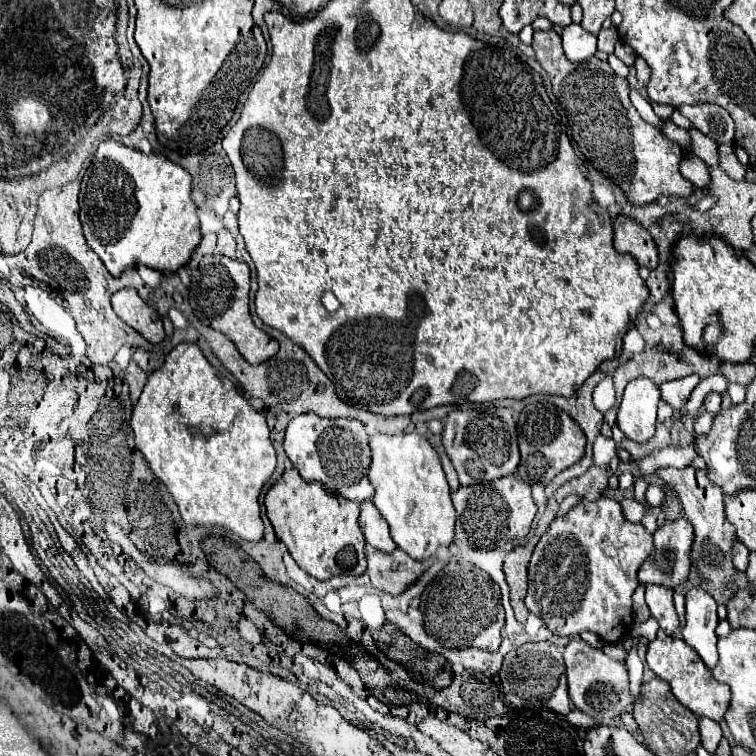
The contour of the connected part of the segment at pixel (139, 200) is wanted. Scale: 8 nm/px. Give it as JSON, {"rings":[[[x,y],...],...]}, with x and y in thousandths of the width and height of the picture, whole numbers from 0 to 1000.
{"rings":[[[153,185],[130,193],[108,235],[106,294],[116,325],[148,365],[183,349],[233,360],[251,344],[267,315],[251,246],[251,230],[214,204],[188,204]]]}

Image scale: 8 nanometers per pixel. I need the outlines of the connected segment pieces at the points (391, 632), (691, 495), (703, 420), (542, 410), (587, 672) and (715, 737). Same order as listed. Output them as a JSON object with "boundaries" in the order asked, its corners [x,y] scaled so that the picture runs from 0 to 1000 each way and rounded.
{"boundaries":[[[[508,825],[500,839],[500,857],[524,878],[537,884],[542,897],[556,905],[569,905],[571,910],[582,913],[595,907],[598,902],[598,884],[585,865],[569,865],[566,860],[558,860],[550,849],[537,844],[532,833],[521,825]]],[[[915,616],[902,619],[902,622],[873,619],[873,622],[868,622],[868,627],[899,659],[905,680],[918,696],[915,749],[921,749],[926,754],[926,759],[931,762],[931,767],[944,772],[944,778],[950,778],[950,780],[966,778],[971,772],[971,759],[974,759],[974,751],[968,746],[968,720],[974,714],[974,704],[958,680],[958,651],[937,635],[931,622],[921,622]]],[[[926,545],[926,550],[918,556],[918,571],[921,574],[937,574],[939,563],[942,563],[942,556],[944,556],[944,548]]],[[[698,529],[685,553],[685,590],[688,614],[685,627],[696,640],[728,640],[735,627],[757,616],[772,603],[775,577],[770,566],[738,537],[720,529]]],[[[770,844],[754,847],[746,862],[746,873],[749,873],[751,913],[754,913],[757,931],[770,942],[780,944],[783,950],[791,950],[791,958],[812,960],[815,958],[812,950],[825,944],[839,929],[839,921],[833,918],[833,910],[831,910],[828,881],[817,873],[810,873],[796,860],[783,857]]],[[[926,950],[926,971],[929,971],[929,987],[944,997],[950,989],[950,981],[955,976],[955,963],[950,955],[939,950]]]]}

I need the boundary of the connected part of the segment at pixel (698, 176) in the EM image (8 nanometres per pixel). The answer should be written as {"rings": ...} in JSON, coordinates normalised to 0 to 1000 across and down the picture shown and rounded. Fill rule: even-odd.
{"rings":[[[910,204],[902,214],[899,214],[899,228],[902,233],[907,233],[923,251],[934,251],[939,246],[939,222],[934,220],[934,214],[929,214],[926,209],[921,209],[918,204]]]}

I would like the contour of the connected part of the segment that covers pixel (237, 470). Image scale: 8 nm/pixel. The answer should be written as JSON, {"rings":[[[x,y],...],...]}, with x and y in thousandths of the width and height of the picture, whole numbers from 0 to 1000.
{"rings":[[[241,452],[235,458],[230,458],[225,463],[225,468],[220,471],[214,487],[204,489],[198,497],[196,497],[196,505],[175,542],[175,556],[172,556],[172,563],[180,574],[180,593],[190,601],[190,606],[196,608],[201,624],[220,640],[222,651],[228,653],[230,664],[235,667],[238,672],[238,680],[243,685],[246,693],[270,693],[270,696],[296,696],[302,701],[307,701],[310,706],[315,706],[317,712],[323,714],[331,714],[331,717],[341,717],[347,714],[349,709],[349,693],[347,693],[347,685],[344,685],[344,664],[341,664],[341,656],[347,651],[347,643],[354,638],[354,632],[360,630],[362,624],[362,616],[365,616],[365,601],[362,601],[362,590],[360,590],[360,582],[357,582],[357,566],[352,563],[352,553],[349,548],[344,548],[341,542],[336,542],[320,524],[317,519],[310,513],[310,508],[302,503],[302,500],[291,500],[288,492],[278,484],[278,479],[270,474],[267,463],[259,458],[259,455],[251,455],[251,452]]]}

